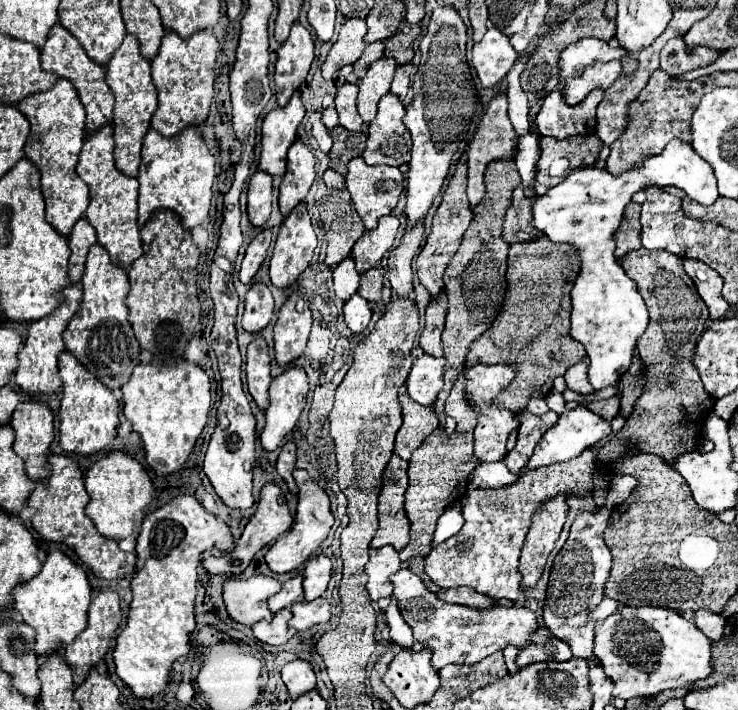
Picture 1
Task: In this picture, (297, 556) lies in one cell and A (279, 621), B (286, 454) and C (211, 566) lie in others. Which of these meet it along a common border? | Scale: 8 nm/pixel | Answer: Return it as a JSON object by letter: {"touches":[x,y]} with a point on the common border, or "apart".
{"A":"apart","B":{"touches":[294,480]},"C":{"touches":[283,531]}}

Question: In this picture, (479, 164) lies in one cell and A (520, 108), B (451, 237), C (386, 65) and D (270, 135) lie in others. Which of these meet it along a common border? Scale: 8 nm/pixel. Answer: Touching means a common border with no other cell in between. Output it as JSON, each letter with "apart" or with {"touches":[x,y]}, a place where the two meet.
{"A":{"touches":[508,115]},"B":{"touches":[467,183]},"C":"apart","D":"apart"}

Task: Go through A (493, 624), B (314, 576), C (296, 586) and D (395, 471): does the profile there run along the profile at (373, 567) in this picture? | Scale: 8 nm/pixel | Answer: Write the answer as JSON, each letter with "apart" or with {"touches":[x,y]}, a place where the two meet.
{"A":{"touches":[392,582]},"B":"apart","C":"apart","D":{"touches":[385,545]}}

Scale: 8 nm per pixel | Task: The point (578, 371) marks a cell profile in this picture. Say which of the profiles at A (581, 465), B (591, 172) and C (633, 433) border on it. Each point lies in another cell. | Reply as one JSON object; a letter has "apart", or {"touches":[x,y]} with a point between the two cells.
{"A":"apart","B":{"touches":[587,375]},"C":"apart"}

